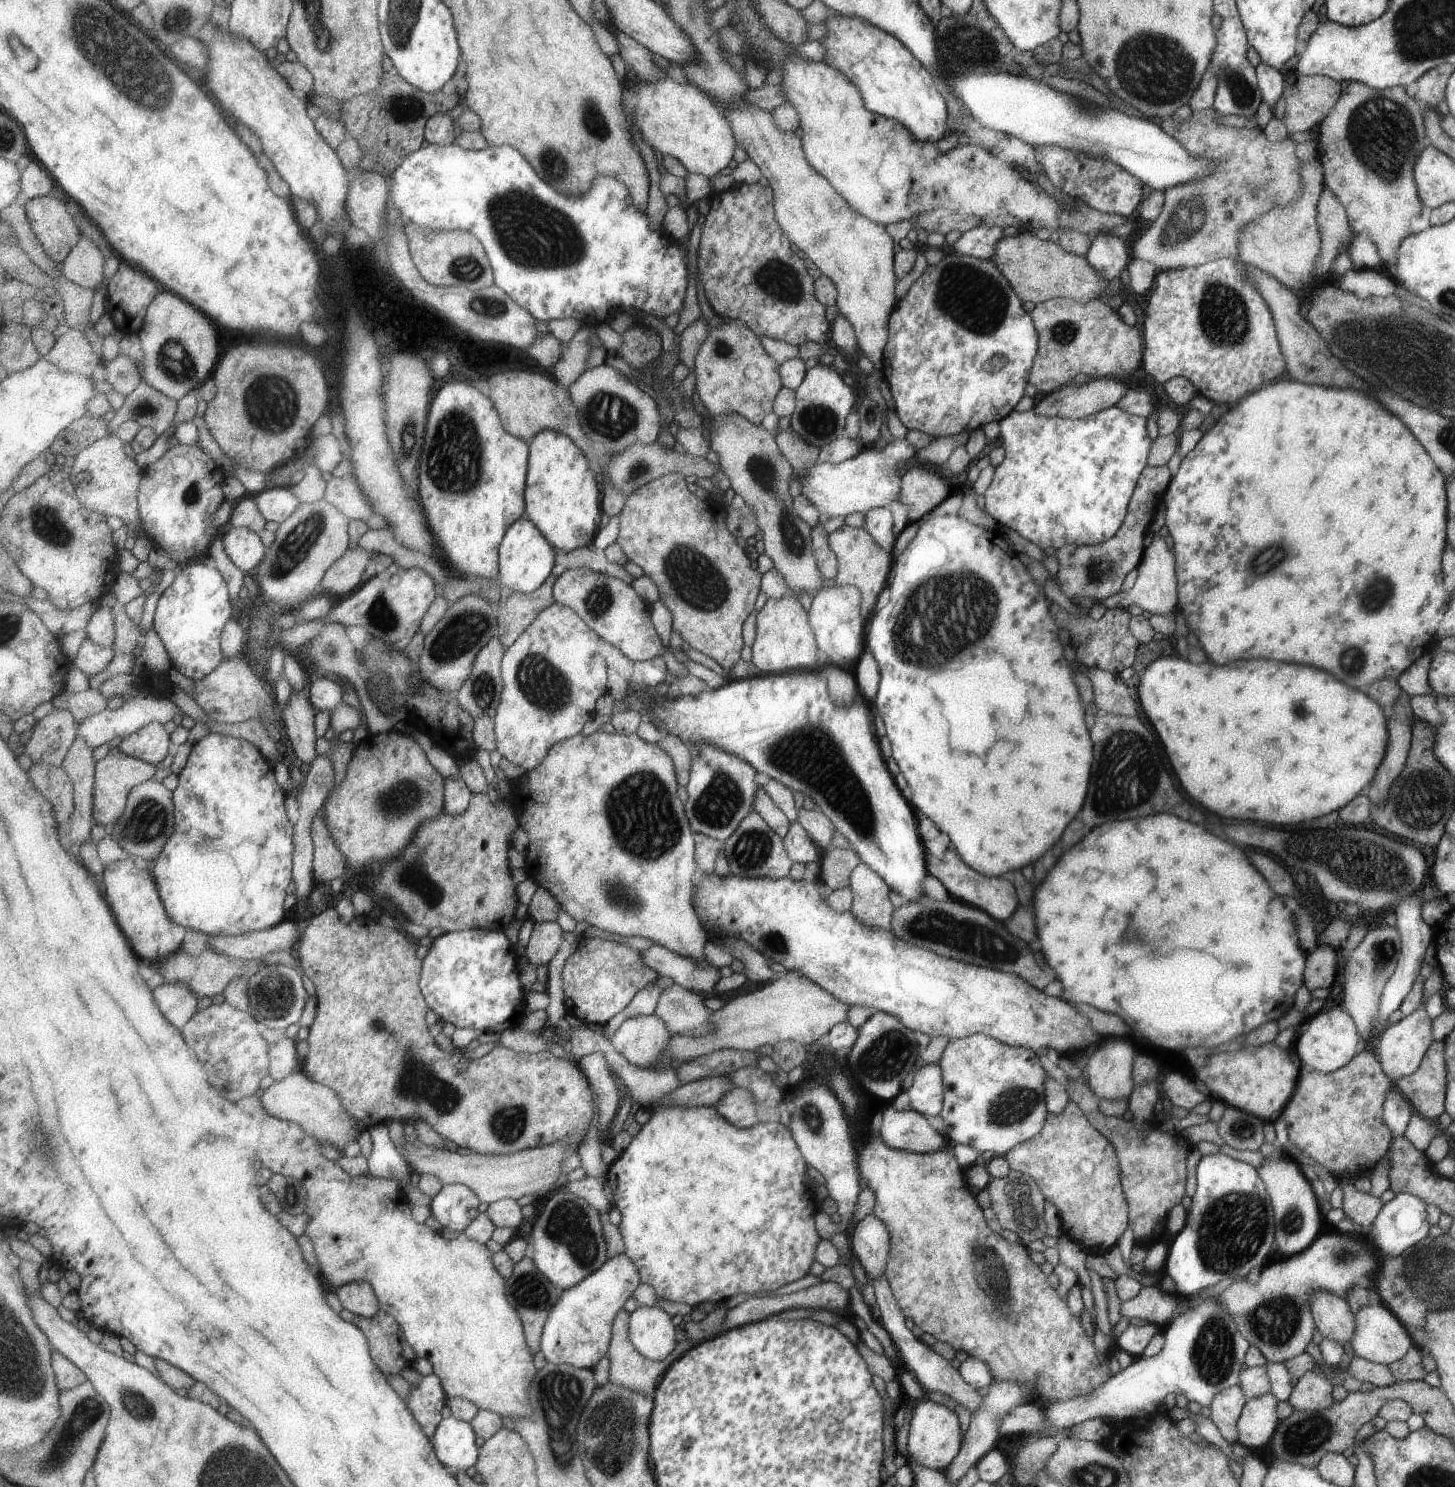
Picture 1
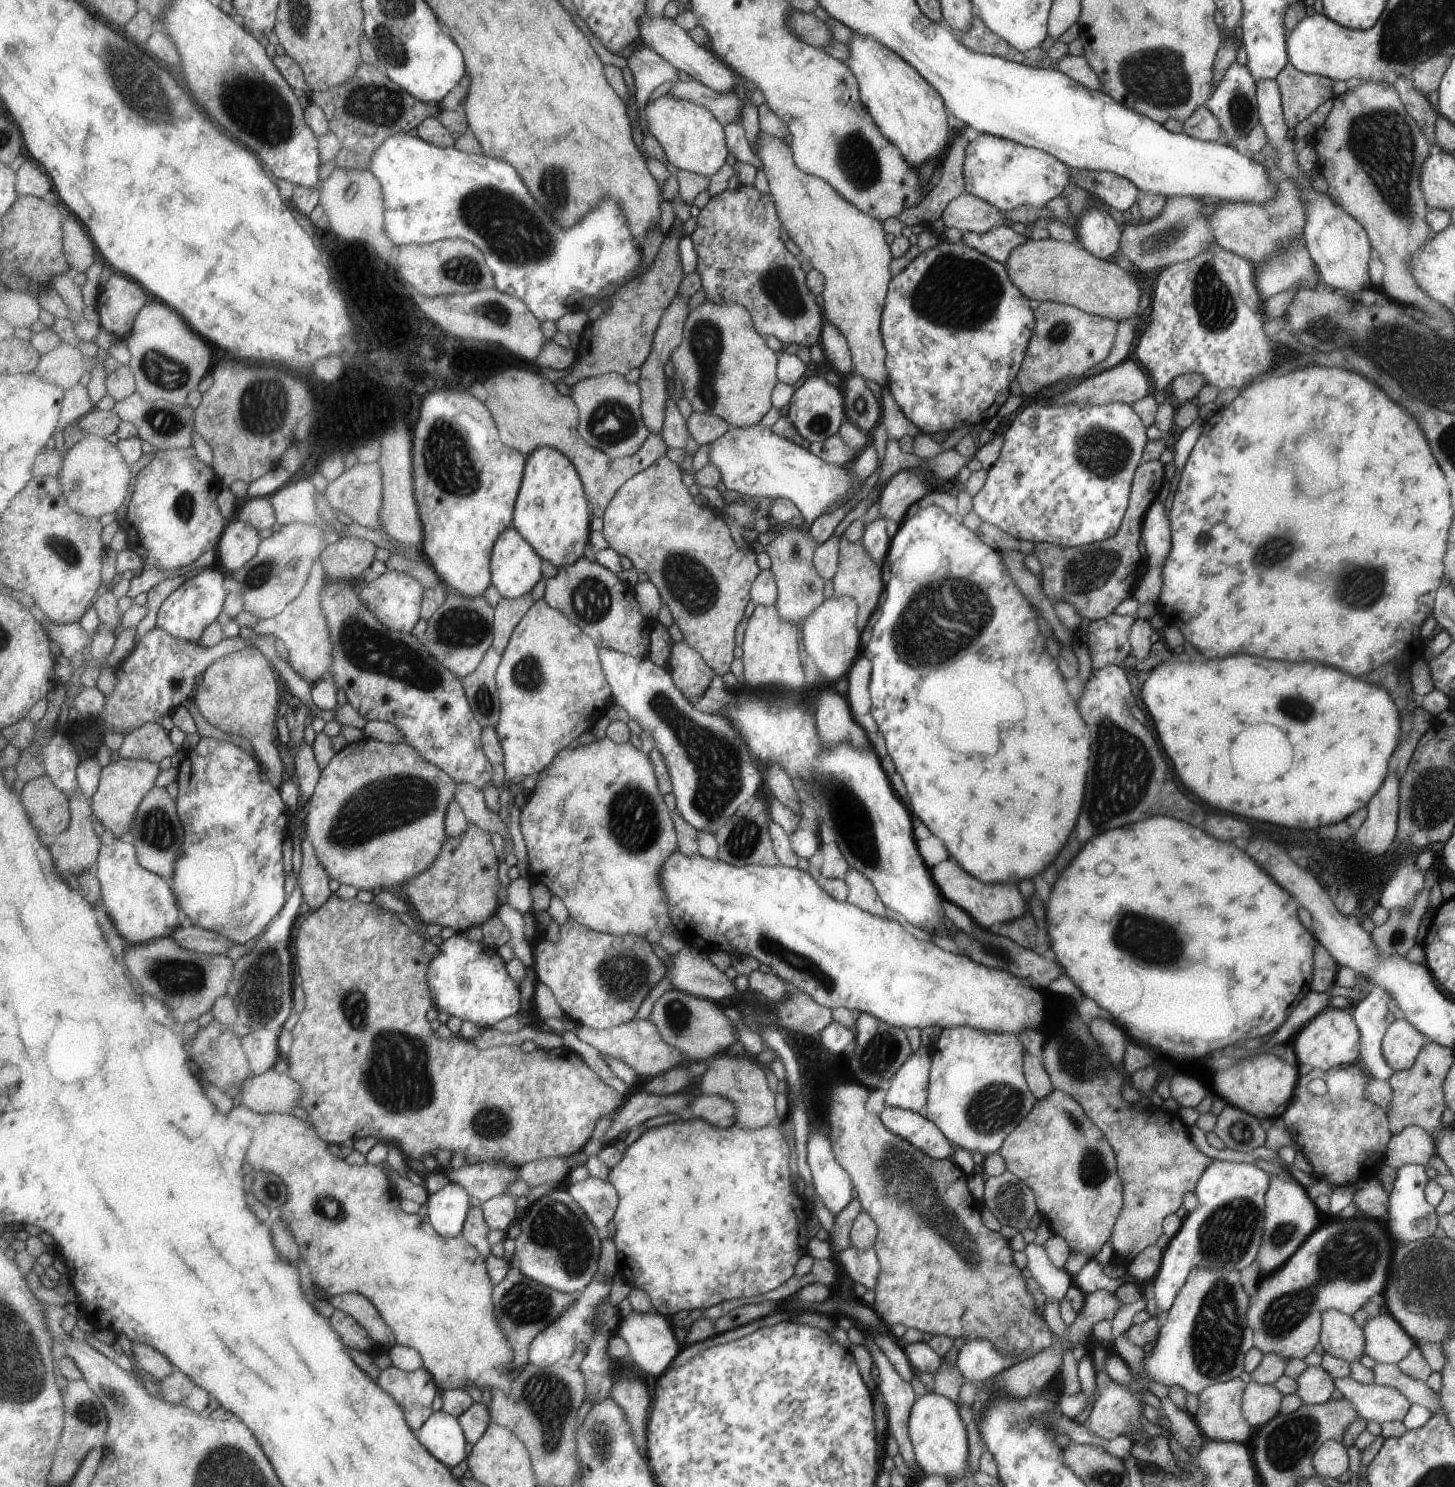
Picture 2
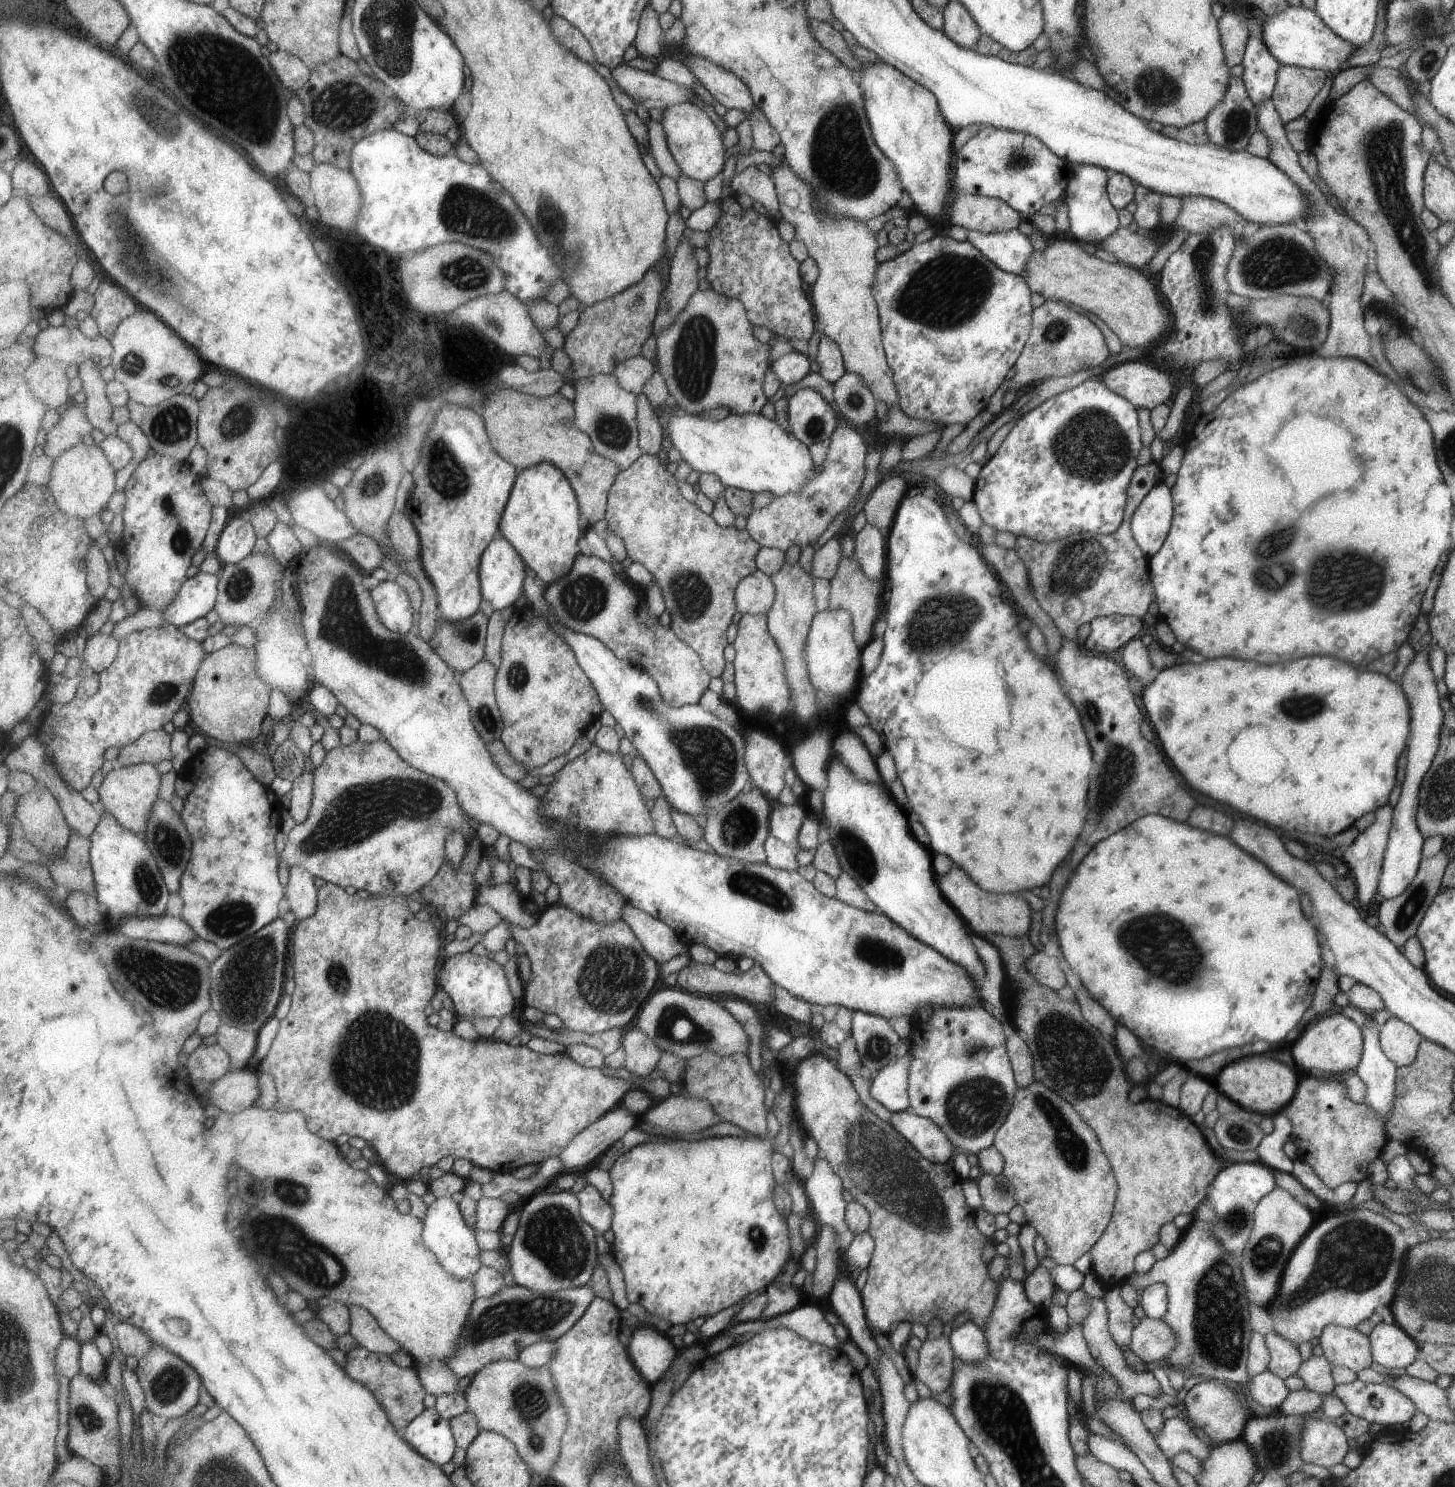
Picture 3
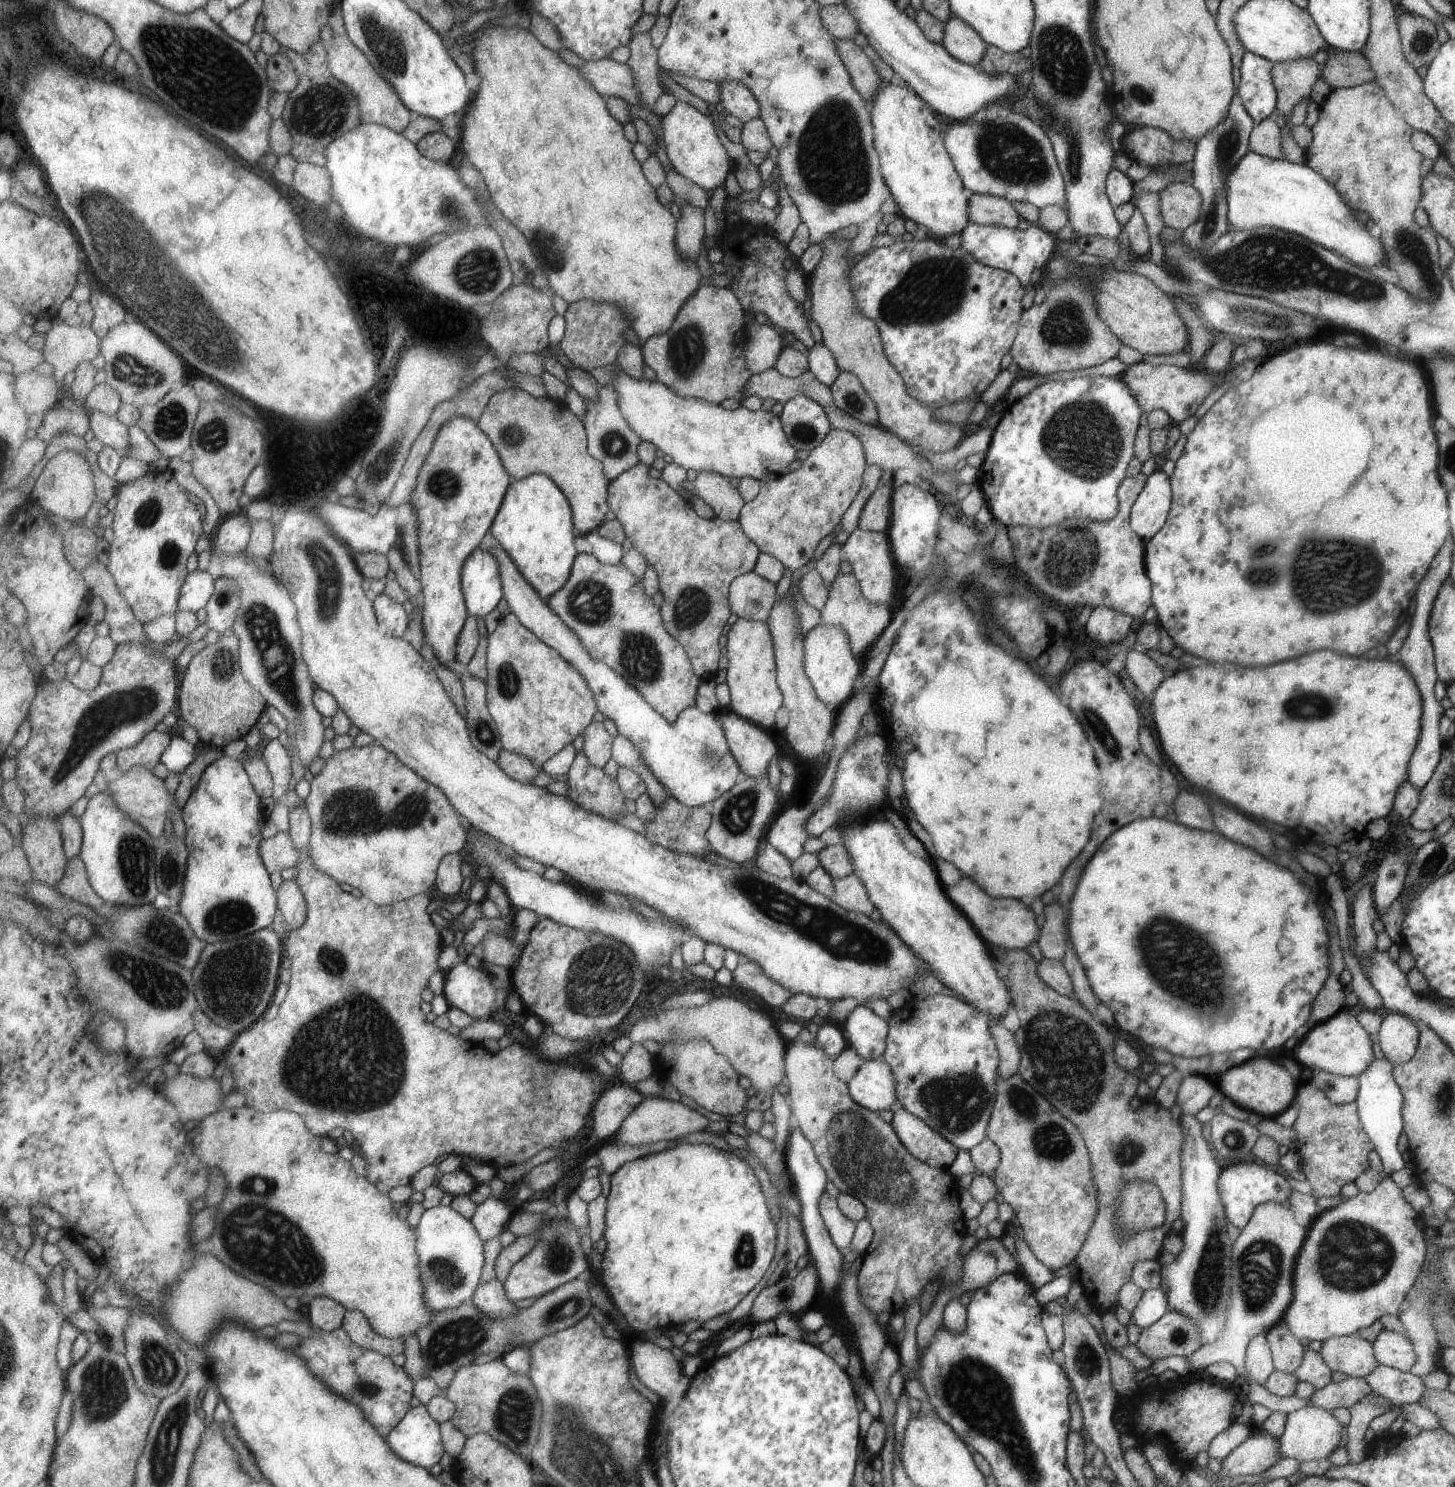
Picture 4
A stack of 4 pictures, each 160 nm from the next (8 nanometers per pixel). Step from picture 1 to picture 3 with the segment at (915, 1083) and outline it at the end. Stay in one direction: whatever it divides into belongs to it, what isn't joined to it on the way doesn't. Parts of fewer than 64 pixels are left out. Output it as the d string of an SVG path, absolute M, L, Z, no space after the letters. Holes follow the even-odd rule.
M905 1053L894 1064L885 1065L874 1074L869 1096L892 1113L909 1110L909 1068L912 1054Z

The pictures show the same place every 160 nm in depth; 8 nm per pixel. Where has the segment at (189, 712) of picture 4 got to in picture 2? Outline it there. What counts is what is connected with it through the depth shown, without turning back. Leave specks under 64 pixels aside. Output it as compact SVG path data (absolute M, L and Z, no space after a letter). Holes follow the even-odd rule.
M249 647L218 658L201 674L194 695L199 712L211 725L225 733L242 736L251 743L256 750L258 761L277 787L286 780L283 760L277 750L277 714L281 698L279 677L265 654L256 647Z

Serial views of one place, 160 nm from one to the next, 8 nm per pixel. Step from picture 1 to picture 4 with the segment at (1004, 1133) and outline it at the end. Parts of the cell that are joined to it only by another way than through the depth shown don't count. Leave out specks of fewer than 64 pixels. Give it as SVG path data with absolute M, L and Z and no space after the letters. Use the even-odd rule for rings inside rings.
M935 994L907 1003L886 1020L888 1034L881 1056L893 1070L898 1105L928 1123L958 1149L968 1151L987 1138L985 1128L996 1098L998 1050L990 1030L991 1020L955 996Z

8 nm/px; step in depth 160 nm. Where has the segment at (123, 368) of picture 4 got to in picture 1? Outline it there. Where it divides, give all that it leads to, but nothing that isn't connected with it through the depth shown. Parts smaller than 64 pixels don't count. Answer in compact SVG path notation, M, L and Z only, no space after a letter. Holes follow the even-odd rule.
M161 290L149 306L137 340L143 350L143 380L177 402L210 379L220 361L215 324L171 291Z

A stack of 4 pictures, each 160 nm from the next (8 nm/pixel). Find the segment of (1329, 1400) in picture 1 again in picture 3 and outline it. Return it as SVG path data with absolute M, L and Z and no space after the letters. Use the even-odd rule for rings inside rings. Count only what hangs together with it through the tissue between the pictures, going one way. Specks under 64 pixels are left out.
M1311 1355L1308 1360L1301 1362L1296 1375L1301 1378L1304 1388L1325 1396L1332 1393L1334 1386L1332 1365L1323 1356Z

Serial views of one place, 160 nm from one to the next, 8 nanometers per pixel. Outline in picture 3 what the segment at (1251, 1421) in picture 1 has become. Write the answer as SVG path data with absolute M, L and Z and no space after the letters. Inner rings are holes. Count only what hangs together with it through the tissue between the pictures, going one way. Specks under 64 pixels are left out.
M1265 1370L1252 1376L1248 1382L1248 1392L1257 1404L1265 1408L1277 1408L1289 1394L1284 1379Z

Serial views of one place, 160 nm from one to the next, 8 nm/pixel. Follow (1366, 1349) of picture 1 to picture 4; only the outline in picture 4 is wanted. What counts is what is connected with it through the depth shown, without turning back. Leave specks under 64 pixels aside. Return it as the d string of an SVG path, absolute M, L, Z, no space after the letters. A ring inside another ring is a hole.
M1383 1328L1372 1342L1378 1364L1401 1372L1408 1372L1416 1362L1417 1354L1412 1342L1403 1331L1387 1331Z

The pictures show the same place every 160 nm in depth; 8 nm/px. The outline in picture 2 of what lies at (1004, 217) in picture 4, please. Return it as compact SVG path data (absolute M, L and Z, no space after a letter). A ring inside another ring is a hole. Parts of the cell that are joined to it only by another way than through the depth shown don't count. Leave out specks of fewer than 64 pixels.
M961 193L947 204L940 217L944 226L957 228L962 233L982 233L999 225L1012 224L999 211L992 204L976 196Z

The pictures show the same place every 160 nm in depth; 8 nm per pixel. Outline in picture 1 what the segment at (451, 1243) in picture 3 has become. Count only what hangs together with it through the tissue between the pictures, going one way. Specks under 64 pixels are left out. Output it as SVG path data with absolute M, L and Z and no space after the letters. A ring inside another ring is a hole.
M452 1183L445 1185L431 1202L431 1212L442 1228L461 1234L479 1216L478 1204L482 1201L469 1186Z

